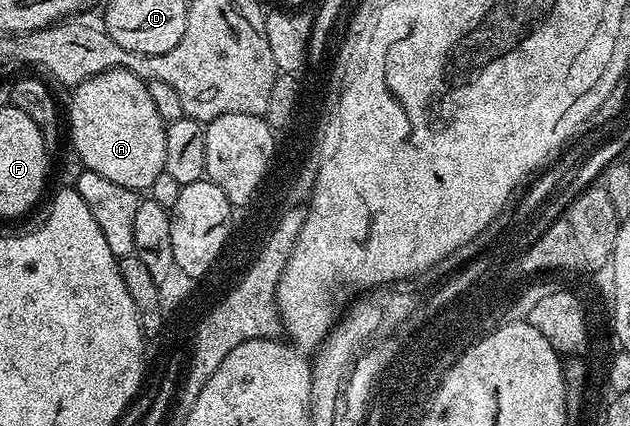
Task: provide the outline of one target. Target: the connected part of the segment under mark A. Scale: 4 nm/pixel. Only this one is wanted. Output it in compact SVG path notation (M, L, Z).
M111 69L105 73L99 73L94 75L90 79L86 79L81 85L75 86L71 90L72 102L68 105L68 113L66 109L66 129L72 132L72 145L74 149L66 150L60 157L58 163L58 171L54 173L54 177L57 177L57 184L63 188L73 188L80 175L82 175L85 169L90 171L98 171L98 175L103 175L105 179L110 179L113 183L118 183L121 187L127 189L135 189L137 191L147 191L154 183L154 179L158 179L158 175L164 172L164 164L166 163L166 122L162 119L162 115L158 115L158 107L154 107L154 99L150 99L150 91L148 90L148 82L143 81L138 75L134 75L130 71L125 69Z

